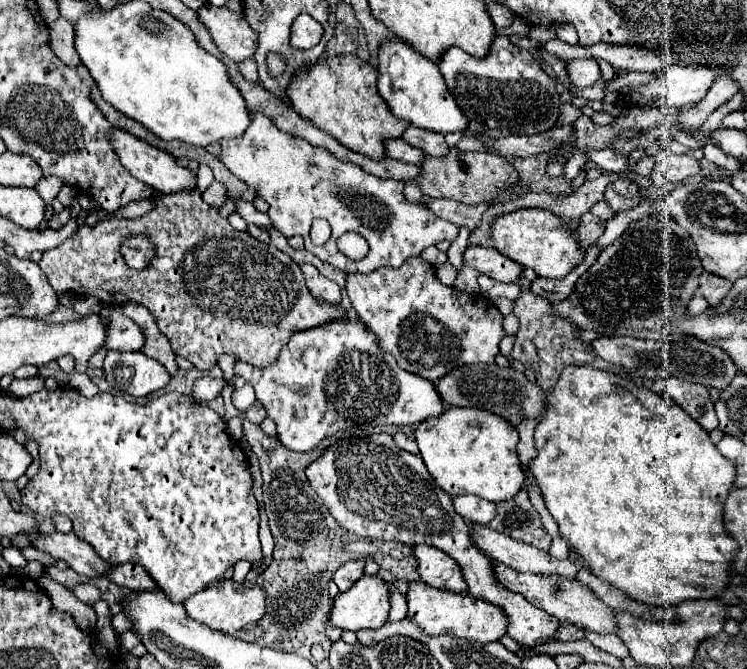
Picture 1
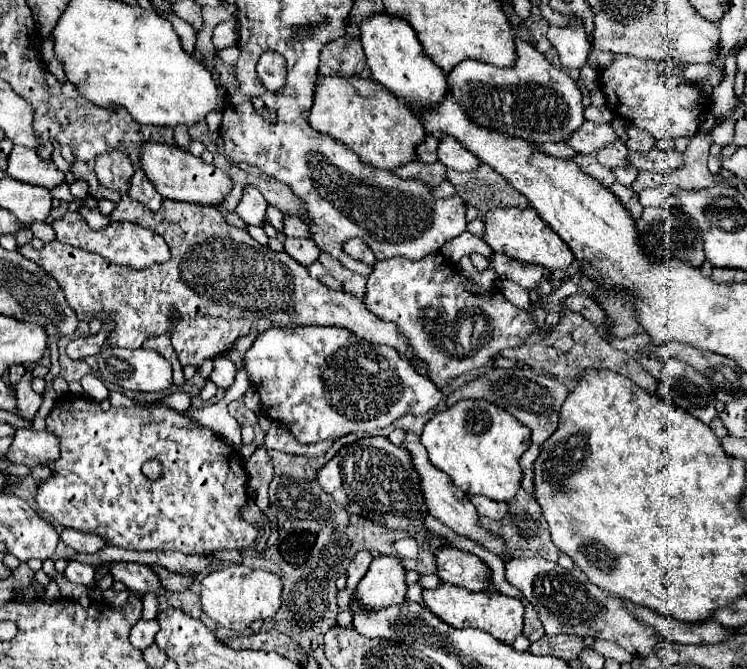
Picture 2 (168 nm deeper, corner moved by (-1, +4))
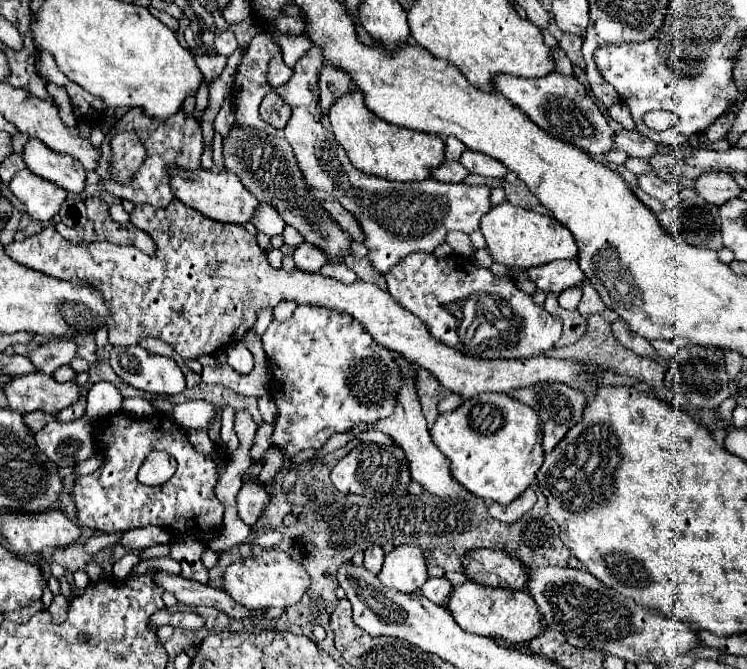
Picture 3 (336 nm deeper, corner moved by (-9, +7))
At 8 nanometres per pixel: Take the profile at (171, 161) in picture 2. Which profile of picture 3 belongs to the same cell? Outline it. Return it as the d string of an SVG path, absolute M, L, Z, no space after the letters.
M171 164L169 184L171 184L171 190L173 190L177 200L181 200L183 204L199 210L207 218L213 218L213 220L219 220L219 222L245 224L245 222L251 220L253 210L259 204L257 198L241 184L239 176L233 174L233 172L227 172L227 170L217 172L217 170L201 168L201 176L181 176L181 168Z

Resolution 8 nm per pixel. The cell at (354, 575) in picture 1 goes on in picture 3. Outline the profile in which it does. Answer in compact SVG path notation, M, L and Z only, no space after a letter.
M369 546L365 550L365 560L363 560L363 568L367 568L369 572L379 572L379 568L383 566L383 548L381 546Z

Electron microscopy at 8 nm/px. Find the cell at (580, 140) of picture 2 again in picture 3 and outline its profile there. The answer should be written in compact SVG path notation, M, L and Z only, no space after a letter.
M637 130L615 132L613 134L613 146L615 146L615 150L623 150L627 156L637 156L637 158L649 158L649 156L657 154L655 142L647 140Z

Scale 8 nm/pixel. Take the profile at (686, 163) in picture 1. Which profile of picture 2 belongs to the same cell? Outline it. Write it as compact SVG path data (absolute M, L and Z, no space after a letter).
M697 133L691 137L691 143L687 147L685 155L685 167L673 171L667 181L669 185L685 191L701 191L703 187L715 187L717 177L707 169L707 157L709 157L711 139L709 133Z

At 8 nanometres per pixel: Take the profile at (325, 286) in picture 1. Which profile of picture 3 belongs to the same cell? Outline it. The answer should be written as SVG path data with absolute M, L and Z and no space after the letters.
M333 262L333 264L325 264L321 270L319 270L323 276L331 276L331 278L337 278L339 282L345 282L345 284L351 284L357 280L357 274L353 270L349 270L345 266L345 262Z

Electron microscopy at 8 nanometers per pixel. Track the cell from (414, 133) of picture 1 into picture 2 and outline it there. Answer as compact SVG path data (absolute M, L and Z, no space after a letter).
M447 137L447 139L441 139L439 143L439 161L449 167L449 169L455 169L455 171L475 171L481 163L479 159L469 153L459 141Z

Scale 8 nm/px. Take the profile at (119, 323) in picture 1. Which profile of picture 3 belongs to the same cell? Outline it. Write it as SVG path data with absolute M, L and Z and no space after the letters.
M53 340L31 352L29 360L43 374L53 374L59 366L69 364L77 356L77 344L67 340Z

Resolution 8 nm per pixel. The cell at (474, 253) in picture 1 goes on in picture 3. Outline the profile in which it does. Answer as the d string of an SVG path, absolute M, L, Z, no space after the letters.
M563 260L563 262L549 262L543 266L533 266L525 270L531 278L531 282L543 290L543 292L555 292L559 294L561 290L569 286L579 286L583 282L583 272L577 264L577 260Z

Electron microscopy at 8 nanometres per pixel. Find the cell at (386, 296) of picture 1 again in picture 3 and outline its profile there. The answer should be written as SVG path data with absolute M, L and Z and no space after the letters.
M423 250L411 252L397 266L393 266L387 274L387 292L393 300L423 320L431 332L431 336L443 342L449 348L455 348L461 354L477 356L477 358L529 358L547 352L561 336L561 322L553 318L543 306L537 306L529 294L521 292L515 282L507 276L495 276L489 268L477 266L471 258L463 256L447 256L437 258L435 254L427 254Z

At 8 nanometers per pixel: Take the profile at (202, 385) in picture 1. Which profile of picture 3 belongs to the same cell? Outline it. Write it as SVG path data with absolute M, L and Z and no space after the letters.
M243 342L227 346L225 354L227 354L227 366L231 366L235 372L239 372L239 374L249 374L251 372L251 368L253 368L253 356L245 348Z

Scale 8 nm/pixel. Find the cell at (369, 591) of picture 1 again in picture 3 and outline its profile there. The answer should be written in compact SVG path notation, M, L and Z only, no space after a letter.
M397 546L385 556L385 564L377 574L383 586L403 594L411 594L427 580L425 556L415 546Z

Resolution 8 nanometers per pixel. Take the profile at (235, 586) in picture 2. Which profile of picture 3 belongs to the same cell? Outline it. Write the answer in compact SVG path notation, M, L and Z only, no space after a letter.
M265 550L261 556L245 558L227 566L223 574L223 590L241 606L251 612L263 612L267 608L289 608L301 600L309 588L309 576L301 564L295 564L287 554L277 550Z

